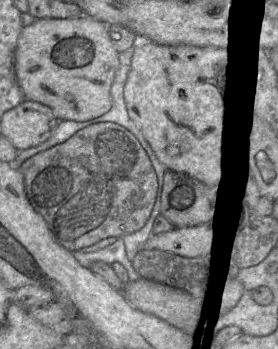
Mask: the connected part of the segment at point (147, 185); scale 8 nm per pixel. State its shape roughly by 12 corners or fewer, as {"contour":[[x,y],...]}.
{"contour":[[113,122],[17,166],[71,252],[144,220],[153,170]]}

